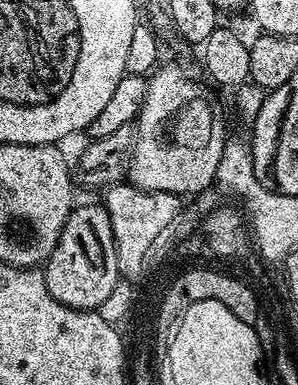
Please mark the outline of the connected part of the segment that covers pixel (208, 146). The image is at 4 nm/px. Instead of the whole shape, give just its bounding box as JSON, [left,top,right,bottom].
[127,64,229,196]

